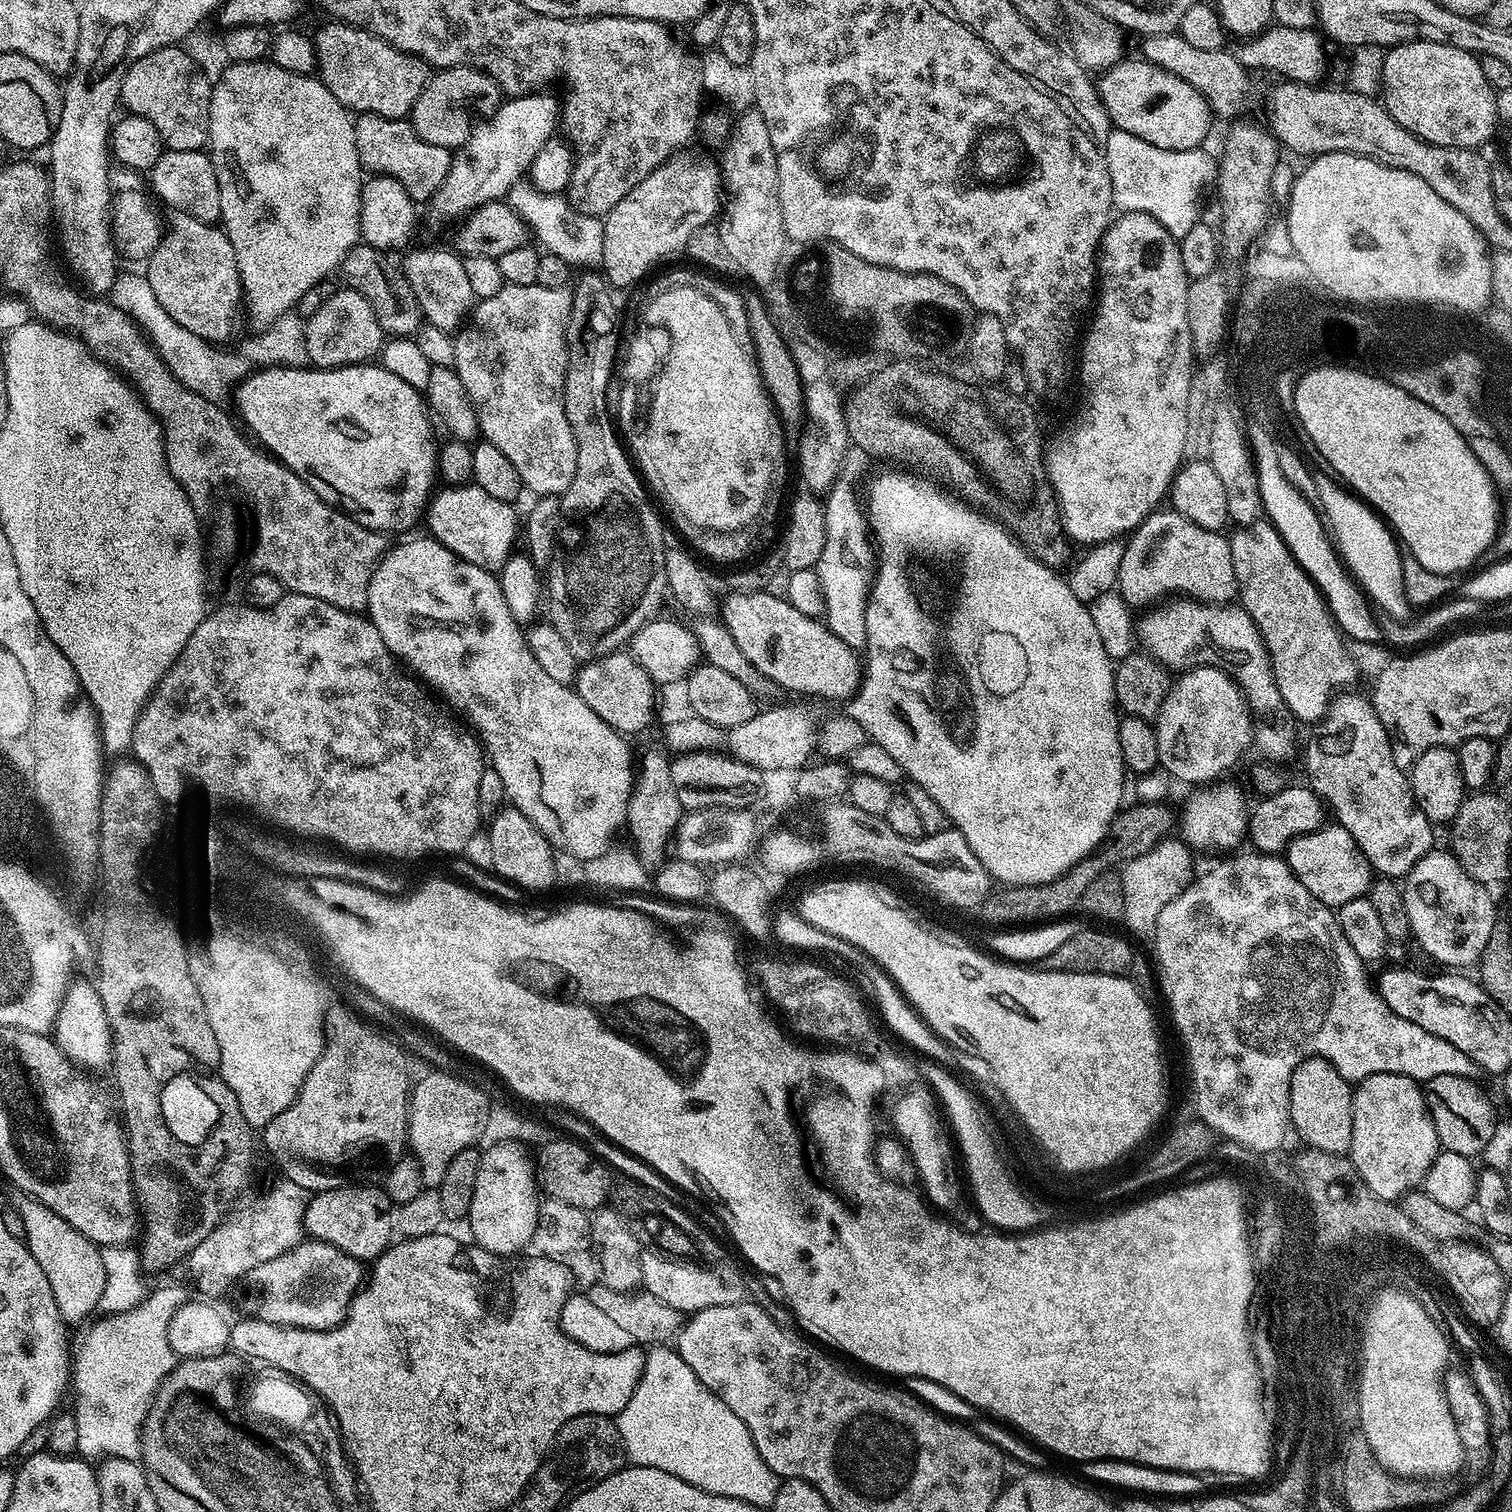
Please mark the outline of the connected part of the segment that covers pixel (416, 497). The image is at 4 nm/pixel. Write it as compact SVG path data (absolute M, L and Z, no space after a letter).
M376 362L346 364L343 368L316 368L315 370L311 367L308 367L309 369L288 367L261 367L258 371L246 376L242 380L239 388L235 391L234 399L236 398L236 404L240 407L240 412L244 415L245 422L248 423L249 429L247 428L247 431L275 459L285 464L294 474L298 474L298 478L305 480L310 486L310 490L314 490L314 494L318 494L328 504L334 505L334 507L339 508L340 511L347 514L350 518L354 518L354 522L358 522L375 532L383 532L385 534L404 532L407 528L414 527L419 520L421 523L422 517L425 515L430 503L430 497L434 492L432 483L437 483L438 480L438 473L436 471L438 443L436 444L435 438L432 437L432 424L434 425L434 420L430 415L430 409L425 397L422 395L421 389L415 388L409 382L404 382L402 378L398 378L398 374L392 373Z

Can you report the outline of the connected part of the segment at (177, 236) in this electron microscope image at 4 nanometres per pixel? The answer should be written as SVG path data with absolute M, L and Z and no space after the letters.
M173 211L171 215L172 228L165 227L163 229L161 238L156 243L156 248L153 249L152 255L146 261L146 267L148 267L146 275L150 282L150 290L154 290L159 304L162 305L162 310L166 310L166 314L170 314L170 318L174 318L174 322L178 322L178 326L186 326L189 337L209 342L220 342L218 340L224 339L228 331L231 330L232 322L236 318L236 308L238 312L238 307L242 302L242 289L240 286L240 275L238 274L238 262L234 258L234 246L230 246L230 238L225 234L223 227L216 224L207 224L185 212Z

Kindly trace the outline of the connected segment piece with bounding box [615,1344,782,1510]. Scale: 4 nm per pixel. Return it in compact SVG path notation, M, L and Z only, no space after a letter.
M658 1344L647 1349L644 1357L644 1373L626 1406L615 1417L616 1429L624 1443L624 1455L637 1468L653 1468L666 1470L666 1474L674 1474L674 1478L682 1478L690 1486L698 1486L715 1496L738 1498L747 1504L758 1506L761 1510L771 1509L774 1494L778 1494L782 1483L781 1477L766 1466L762 1454L758 1454L758 1446L754 1446L754 1438L750 1430L746 1430L746 1422L722 1402L682 1362L679 1352L668 1344Z

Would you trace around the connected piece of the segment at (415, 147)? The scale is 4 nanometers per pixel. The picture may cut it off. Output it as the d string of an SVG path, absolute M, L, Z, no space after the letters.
M361 112L355 117L354 142L358 146L361 169L377 176L398 178L402 186L417 202L429 201L440 188L450 166L453 153L442 146L420 140L407 119L391 120L375 116L372 112Z

